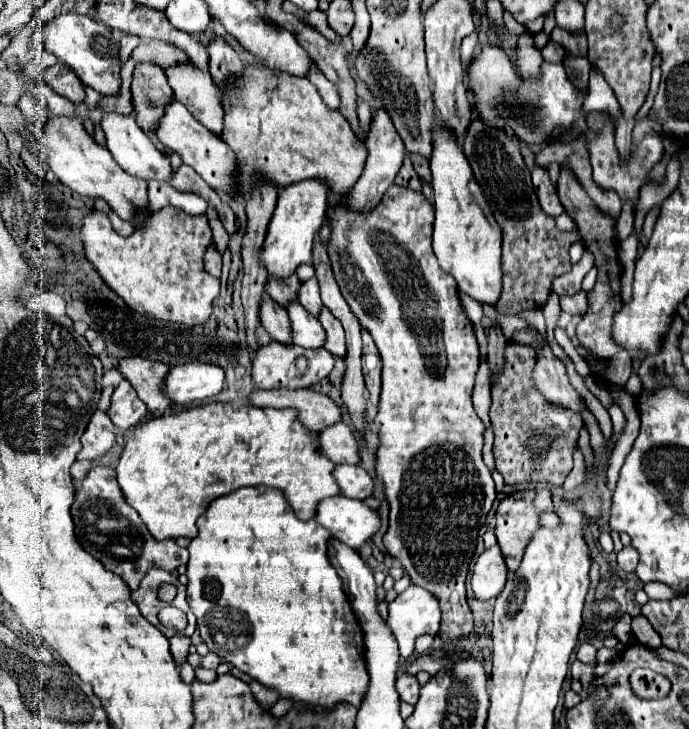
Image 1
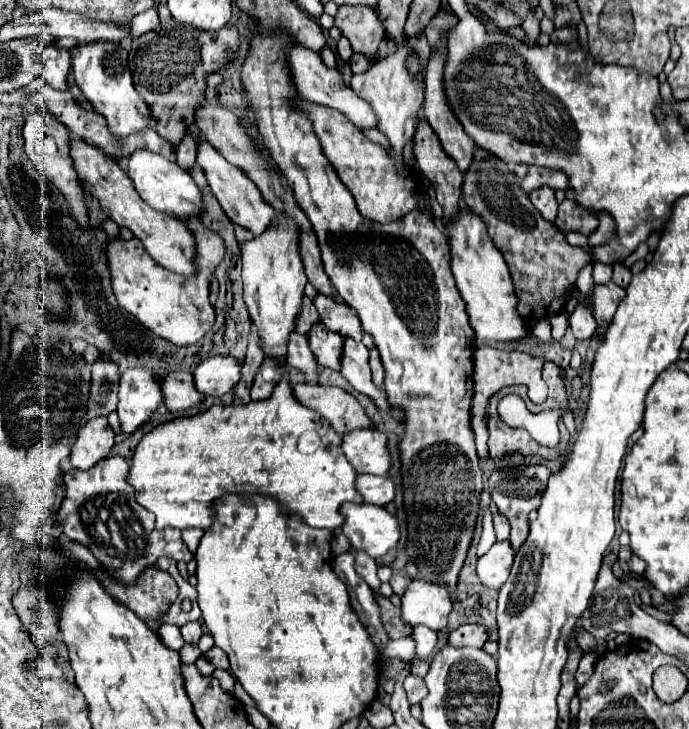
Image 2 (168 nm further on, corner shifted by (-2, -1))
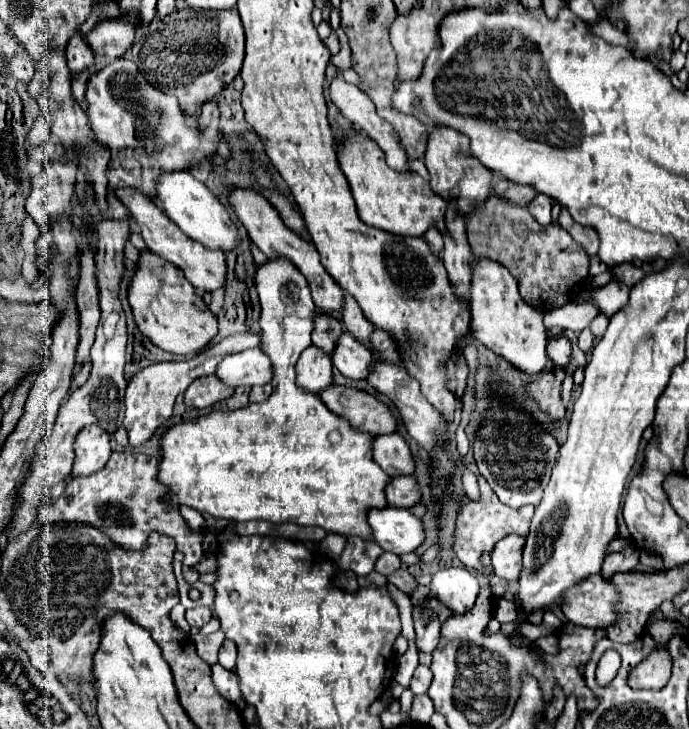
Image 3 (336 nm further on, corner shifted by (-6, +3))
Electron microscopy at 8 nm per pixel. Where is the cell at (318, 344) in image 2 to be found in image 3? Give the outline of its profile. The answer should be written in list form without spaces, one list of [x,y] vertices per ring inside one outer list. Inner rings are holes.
[[[343,333],[343,337],[339,337],[339,345],[335,345],[335,353],[331,353],[331,359],[345,377],[365,379],[375,357],[365,343],[357,341],[349,333]]]

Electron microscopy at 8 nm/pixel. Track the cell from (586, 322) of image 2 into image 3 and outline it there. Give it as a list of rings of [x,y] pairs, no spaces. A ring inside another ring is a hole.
[[[597,315],[597,317],[591,321],[589,329],[591,329],[591,333],[593,333],[597,339],[601,339],[603,333],[605,333],[605,329],[607,329],[607,325],[609,325],[609,319],[607,319],[605,315]]]

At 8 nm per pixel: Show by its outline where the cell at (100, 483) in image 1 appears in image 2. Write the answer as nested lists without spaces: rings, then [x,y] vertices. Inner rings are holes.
[[[111,455],[87,471],[67,471],[63,477],[67,495],[57,511],[57,523],[71,541],[89,547],[111,575],[133,583],[135,577],[159,557],[169,555],[187,563],[193,559],[193,553],[183,543],[181,531],[155,529],[155,515],[135,501],[135,491],[127,483],[127,477],[129,461],[121,455]]]

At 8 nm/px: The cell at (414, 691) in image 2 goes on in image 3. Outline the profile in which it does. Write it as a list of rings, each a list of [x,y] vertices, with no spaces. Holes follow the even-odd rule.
[[[419,665],[419,667],[415,669],[415,673],[413,673],[413,679],[411,679],[411,691],[413,691],[415,695],[427,693],[427,689],[429,689],[429,685],[431,685],[431,679],[433,679],[433,675],[431,675],[429,667]]]

